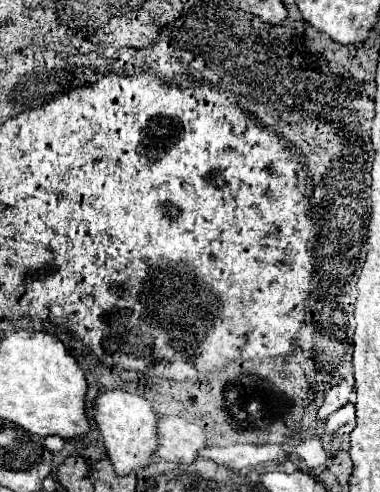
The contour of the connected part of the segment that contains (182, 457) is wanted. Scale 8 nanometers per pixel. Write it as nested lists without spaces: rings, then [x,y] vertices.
[[[159,416],[157,438],[159,446],[153,454],[167,462],[189,464],[197,458],[199,448],[207,446],[203,428],[193,422],[187,422],[181,416]]]

